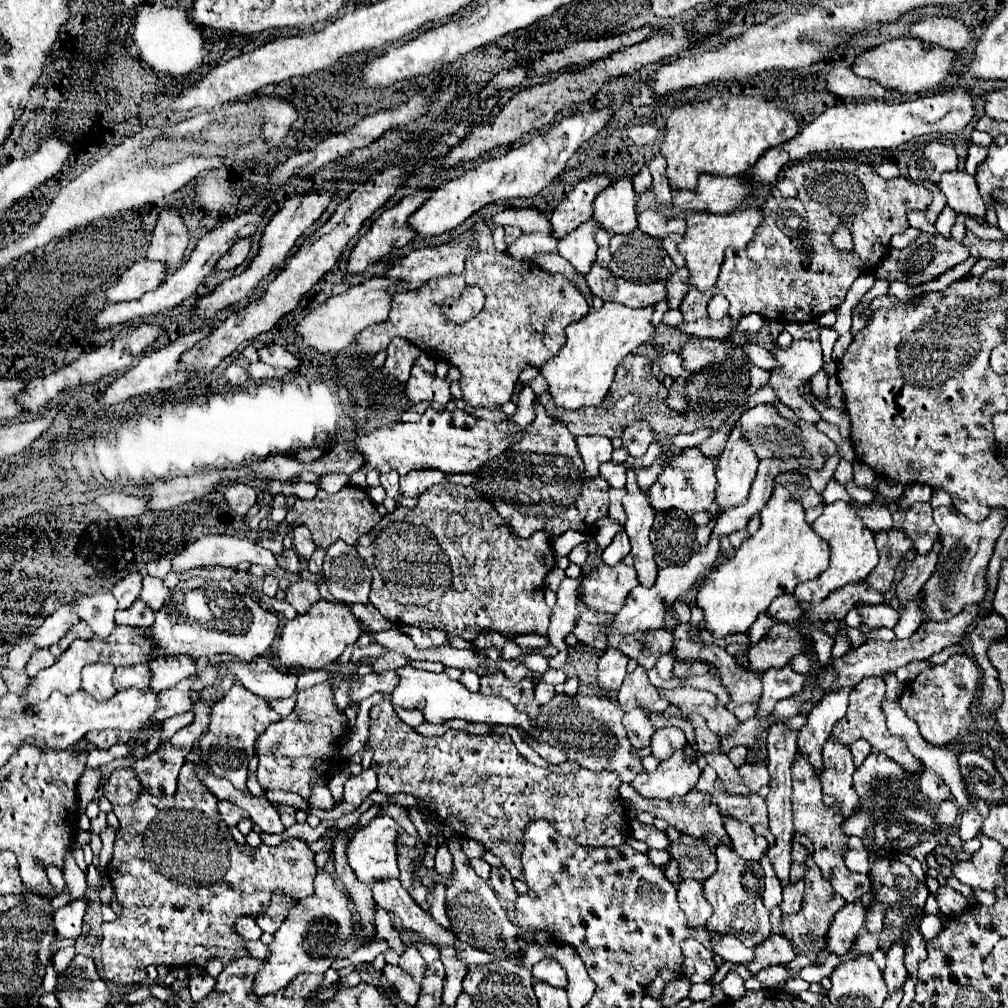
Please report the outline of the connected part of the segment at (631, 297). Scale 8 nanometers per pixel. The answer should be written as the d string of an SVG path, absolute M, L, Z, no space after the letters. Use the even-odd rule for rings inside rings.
M598 262L584 276L592 294L600 296L604 302L616 302L630 308L652 306L666 298L666 282L652 284L634 284L622 278L616 278L610 270L604 270Z

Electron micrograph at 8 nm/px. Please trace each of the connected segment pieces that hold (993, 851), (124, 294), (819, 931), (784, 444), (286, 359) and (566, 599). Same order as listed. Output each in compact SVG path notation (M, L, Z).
M980 834L978 840L982 842L982 848L976 850L970 858L956 860L952 864L952 872L962 884L992 892L1002 882L1000 868L1002 868L1002 856L1006 850L1000 848L996 840L984 834Z
M140 260L128 268L116 286L112 286L106 296L108 302L138 300L148 290L156 290L166 280L166 264L154 260Z
M812 856L806 858L805 864L805 891L802 910L796 916L782 916L784 936L794 944L794 948L798 950L798 954L820 952L820 950L826 948L826 932L828 932L828 926L830 926L834 914L846 904L846 900L842 896L836 896L836 892L832 892L832 886L828 884L828 880L822 878L820 868L816 866L816 862L814 862Z
M762 404L746 410L736 424L744 428L744 436L750 440L758 460L772 456L778 460L788 460L788 456L808 458L800 440L800 428L782 418L774 404Z
M284 346L262 348L262 350L258 350L258 356L262 362L276 368L286 368L286 370L298 368L298 360Z
M564 578L556 590L556 606L552 608L550 626L548 626L548 638L550 643L560 650L567 649L565 643L566 634L570 634L576 626L576 614L578 614L578 586L580 580Z

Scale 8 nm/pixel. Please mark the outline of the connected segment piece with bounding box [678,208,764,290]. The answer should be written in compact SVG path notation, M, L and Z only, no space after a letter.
M744 208L730 214L712 214L712 212L692 212L686 214L686 232L684 240L678 244L678 252L686 260L686 268L690 272L688 286L698 290L710 290L716 284L720 264L724 260L726 248L744 248L752 238L756 226L762 222L762 212L756 208Z

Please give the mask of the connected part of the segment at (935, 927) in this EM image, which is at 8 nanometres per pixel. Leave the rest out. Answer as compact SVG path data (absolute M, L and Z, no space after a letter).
M926 914L924 920L922 920L922 924L920 924L924 940L930 940L936 934L940 934L942 928L944 928L944 924L946 924L946 916L944 914Z

